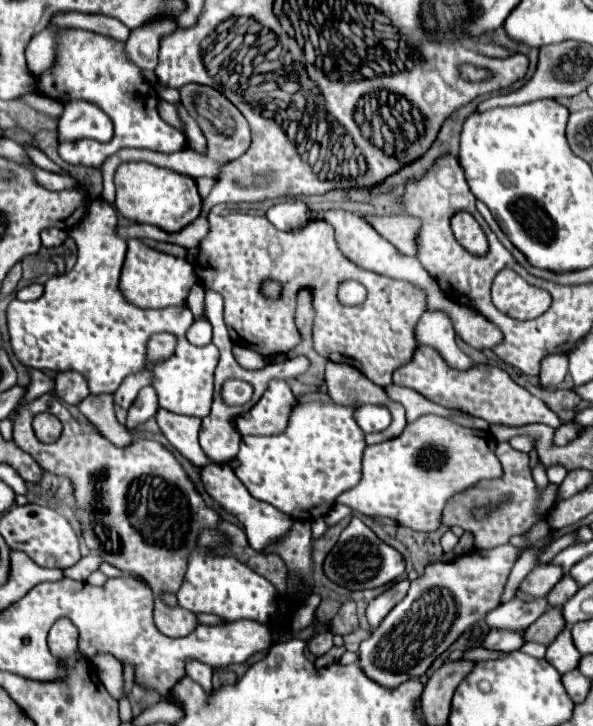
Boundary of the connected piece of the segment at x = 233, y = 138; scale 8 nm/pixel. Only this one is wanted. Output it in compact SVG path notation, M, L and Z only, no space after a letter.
M188 84L180 88L180 96L182 96L182 106L186 108L186 112L196 120L196 124L200 126L200 130L206 136L206 152L196 152L196 150L186 150L186 152L178 152L178 154L160 154L160 152L152 152L152 150L138 150L138 148L128 148L128 150L120 150L116 152L112 158L108 158L102 164L102 176L104 176L104 192L102 198L106 202L114 202L114 172L122 162L128 160L146 160L150 164L156 166L164 166L164 168L172 168L176 172L188 174L192 178L200 178L200 176L216 176L218 170L222 170L228 162L236 160L238 156L242 156L248 146L250 146L250 128L248 122L244 120L244 116L240 114L240 110L226 100L218 90L210 88L210 86L202 86L202 84Z

